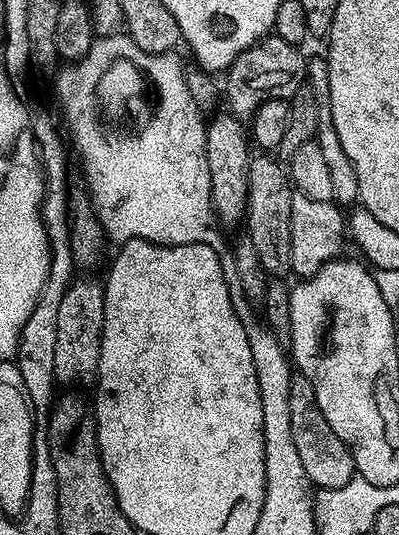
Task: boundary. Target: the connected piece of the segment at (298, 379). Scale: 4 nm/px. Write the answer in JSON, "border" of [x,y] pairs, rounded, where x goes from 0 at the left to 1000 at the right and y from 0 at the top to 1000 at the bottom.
{"border":[[[759,701],[729,703],[724,727],[727,793],[732,794],[734,826],[744,832],[747,852],[764,869],[764,884],[792,912],[815,916],[855,914],[895,882],[880,841],[825,802],[825,787],[815,787],[815,772],[794,764],[794,742],[784,735],[784,720]]]}

